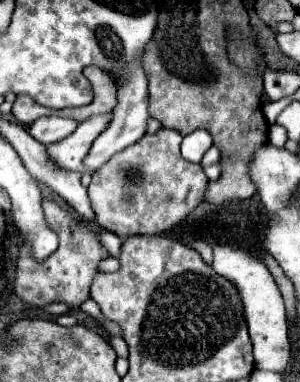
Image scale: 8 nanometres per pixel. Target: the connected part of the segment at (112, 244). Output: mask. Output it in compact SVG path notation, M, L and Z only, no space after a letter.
M98 233L100 235L100 241L104 241L104 245L106 245L106 249L110 251L110 255L112 257L120 257L120 251L122 251L122 239L118 237L118 235L114 235L114 233Z

